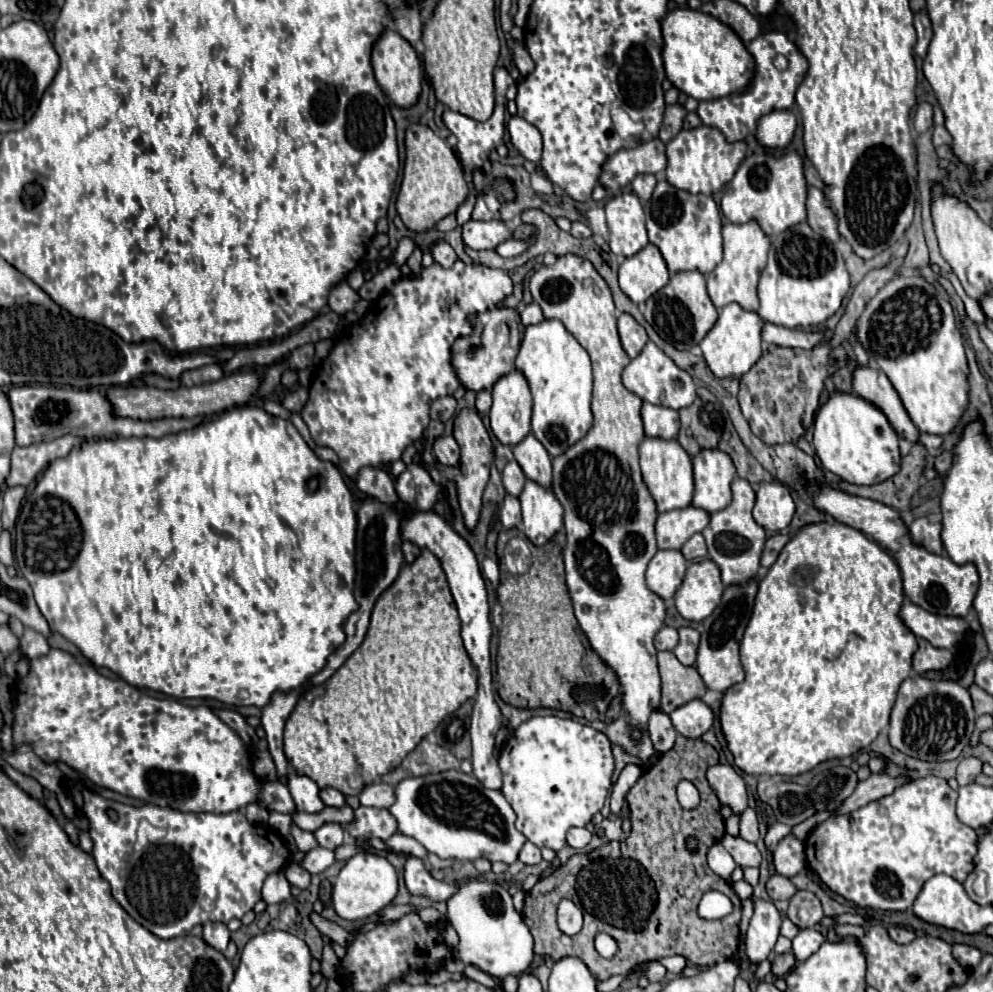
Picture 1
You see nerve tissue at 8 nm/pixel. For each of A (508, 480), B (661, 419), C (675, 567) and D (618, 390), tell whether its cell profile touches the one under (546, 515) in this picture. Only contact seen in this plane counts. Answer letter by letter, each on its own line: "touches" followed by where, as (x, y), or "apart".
A: touches (522, 488)
B: apart
C: apart
D: touches (561, 507)

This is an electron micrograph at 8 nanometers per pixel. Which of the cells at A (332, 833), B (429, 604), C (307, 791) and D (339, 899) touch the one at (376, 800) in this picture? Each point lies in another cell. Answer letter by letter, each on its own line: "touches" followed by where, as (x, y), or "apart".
A: apart
B: touches (367, 785)
C: apart
D: apart

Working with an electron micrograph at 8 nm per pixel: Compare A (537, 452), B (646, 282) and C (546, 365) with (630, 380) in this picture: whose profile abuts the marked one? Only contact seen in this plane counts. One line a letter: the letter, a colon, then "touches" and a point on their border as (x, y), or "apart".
A: apart
B: apart
C: apart

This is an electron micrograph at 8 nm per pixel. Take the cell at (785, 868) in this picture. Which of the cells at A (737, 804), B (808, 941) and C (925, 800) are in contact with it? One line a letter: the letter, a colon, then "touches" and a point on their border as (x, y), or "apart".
A: apart
B: apart
C: touches (805, 855)

